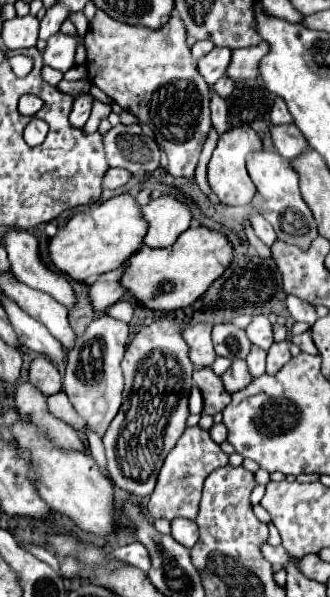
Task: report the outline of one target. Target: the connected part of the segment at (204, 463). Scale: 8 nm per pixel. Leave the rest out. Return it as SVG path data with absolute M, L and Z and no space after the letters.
M189 427L185 433L179 437L177 445L173 451L165 457L165 463L159 471L157 485L151 493L149 499L149 513L153 517L163 517L163 519L173 519L173 517L185 517L185 519L195 519L197 509L199 509L199 499L201 499L201 489L205 477L219 469L225 467L229 457L219 449L219 445L209 437L207 431L201 431L199 427Z

